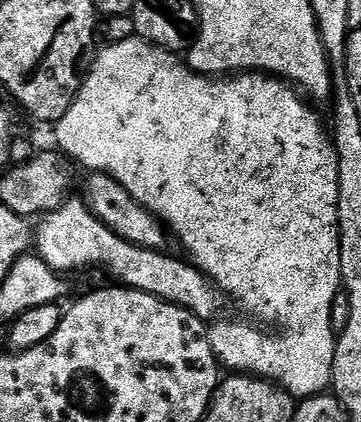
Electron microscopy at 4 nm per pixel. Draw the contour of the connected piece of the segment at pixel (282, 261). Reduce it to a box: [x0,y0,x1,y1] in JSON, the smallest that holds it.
[53,36,341,399]

